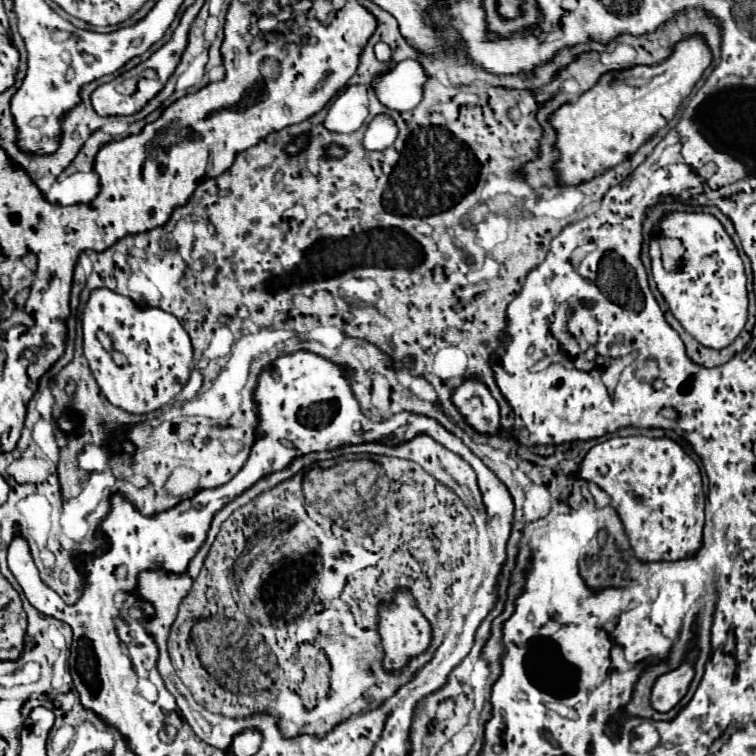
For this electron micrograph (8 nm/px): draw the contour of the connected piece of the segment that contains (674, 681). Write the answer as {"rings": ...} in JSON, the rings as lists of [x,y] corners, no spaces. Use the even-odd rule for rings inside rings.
{"rings":[[[691,652],[689,654],[689,662],[683,664],[681,668],[661,676],[655,686],[653,686],[653,692],[651,692],[651,704],[655,710],[659,712],[667,712],[671,710],[687,692],[689,688],[689,682],[693,678],[693,662],[697,658],[697,652]]]}

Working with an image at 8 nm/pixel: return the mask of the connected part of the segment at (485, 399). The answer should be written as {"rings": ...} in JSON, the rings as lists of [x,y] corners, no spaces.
{"rings":[[[469,380],[453,392],[453,402],[465,416],[467,424],[481,434],[499,432],[499,406],[485,384]]]}

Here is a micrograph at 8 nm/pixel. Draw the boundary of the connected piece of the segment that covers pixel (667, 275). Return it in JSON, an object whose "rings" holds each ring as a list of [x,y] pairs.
{"rings":[[[701,212],[669,214],[665,220],[661,220],[657,236],[679,238],[685,246],[685,256],[681,260],[679,272],[665,272],[657,242],[651,242],[649,248],[653,260],[653,278],[673,316],[699,344],[713,350],[731,346],[745,328],[749,314],[747,276],[731,236],[725,232],[725,228],[715,216]]]}

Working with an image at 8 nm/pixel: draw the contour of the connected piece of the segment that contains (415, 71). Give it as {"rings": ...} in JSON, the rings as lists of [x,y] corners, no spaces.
{"rings":[[[415,60],[399,62],[391,72],[373,80],[379,100],[389,110],[413,110],[421,102],[423,82],[427,80],[423,68]]]}

